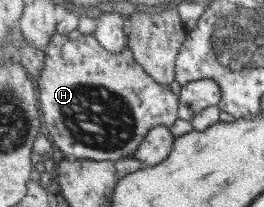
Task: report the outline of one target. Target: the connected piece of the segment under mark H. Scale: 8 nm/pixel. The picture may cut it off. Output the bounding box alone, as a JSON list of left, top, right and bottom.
[36,30,179,161]

